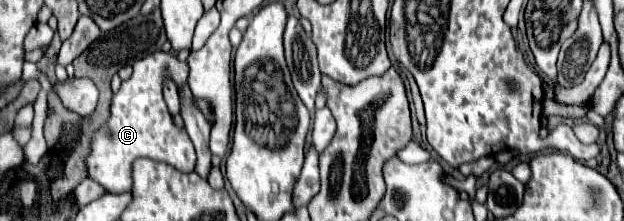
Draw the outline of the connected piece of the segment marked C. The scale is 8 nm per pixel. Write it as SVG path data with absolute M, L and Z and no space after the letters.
M156 51L134 63L134 73L128 81L122 81L120 91L112 97L112 115L108 123L94 135L92 151L88 155L88 177L98 181L110 193L124 193L132 189L132 163L140 157L166 161L182 173L194 169L194 145L188 139L184 127L178 127L168 111L162 89L164 81L172 79L176 87L184 87L189 67L174 53Z

